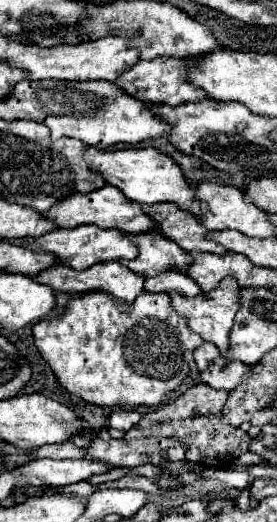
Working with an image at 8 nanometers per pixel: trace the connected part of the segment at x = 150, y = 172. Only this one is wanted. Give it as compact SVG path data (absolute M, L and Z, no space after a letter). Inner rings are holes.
M88 147L84 153L84 161L100 173L110 185L118 187L130 201L140 205L154 205L154 203L176 203L180 209L198 215L198 199L194 197L194 183L186 179L180 165L172 161L168 155L158 153L152 147L146 149L122 149L122 151L98 151Z

